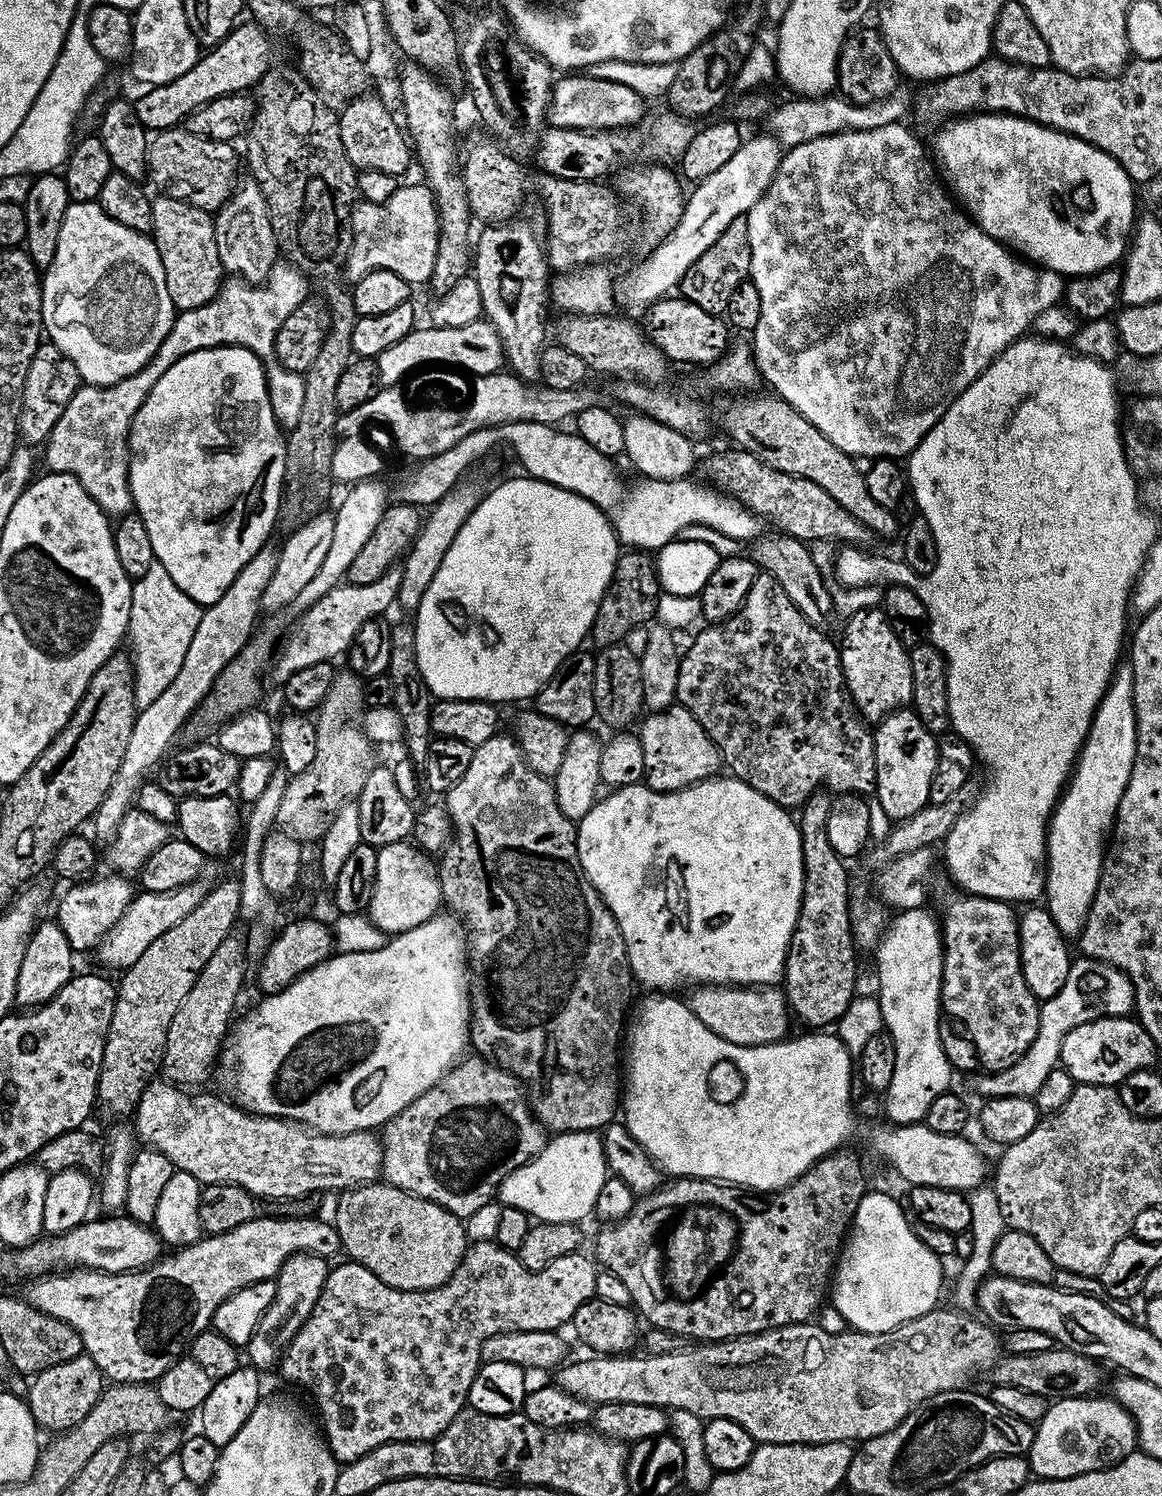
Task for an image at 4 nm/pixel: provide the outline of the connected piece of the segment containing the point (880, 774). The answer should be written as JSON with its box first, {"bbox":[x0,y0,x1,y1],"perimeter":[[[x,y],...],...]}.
{"bbox":[875,707,938,822],"perimeter":[[[911,707],[892,712],[875,725],[876,791],[882,807],[892,822],[918,814],[930,802],[930,782],[938,762],[937,737],[916,717]]]}

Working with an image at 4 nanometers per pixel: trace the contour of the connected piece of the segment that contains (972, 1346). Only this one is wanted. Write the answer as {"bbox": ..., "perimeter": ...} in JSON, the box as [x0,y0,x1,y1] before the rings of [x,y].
{"bbox":[687,1306,1002,1444],"perimeter":[[[937,1306],[931,1312],[922,1314],[901,1328],[892,1332],[857,1332],[845,1330],[836,1334],[825,1332],[816,1322],[802,1324],[787,1324],[781,1328],[771,1328],[753,1336],[741,1336],[734,1340],[718,1340],[704,1342],[699,1346],[687,1349],[688,1353],[688,1410],[696,1414],[705,1422],[714,1418],[730,1418],[730,1422],[738,1422],[742,1430],[746,1430],[761,1444],[825,1444],[826,1442],[863,1442],[874,1438],[878,1434],[886,1434],[896,1428],[905,1418],[920,1407],[925,1400],[939,1392],[955,1392],[963,1389],[964,1384],[972,1374],[984,1368],[991,1369],[992,1365],[1002,1356],[1002,1344],[996,1341],[997,1333],[983,1319],[969,1314],[964,1310],[953,1310],[951,1307]]]}

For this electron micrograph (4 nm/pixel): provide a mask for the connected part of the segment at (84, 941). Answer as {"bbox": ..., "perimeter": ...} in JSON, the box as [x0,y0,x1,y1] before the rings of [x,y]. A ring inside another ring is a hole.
{"bbox":[55,874,134,954],"perimeter":[[[120,874],[104,876],[101,880],[89,878],[83,882],[73,883],[64,892],[60,905],[56,908],[55,923],[62,926],[66,938],[70,942],[73,953],[80,954],[87,948],[95,949],[107,934],[122,918],[122,914],[130,906],[134,890],[132,890],[131,879]]]}

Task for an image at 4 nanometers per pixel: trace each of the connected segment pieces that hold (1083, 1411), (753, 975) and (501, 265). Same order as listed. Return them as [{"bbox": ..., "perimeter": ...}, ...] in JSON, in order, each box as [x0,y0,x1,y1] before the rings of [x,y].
[{"bbox":[1026,1395,1137,1480],"perimeter":[[[1099,1395],[1079,1396],[1065,1400],[1053,1400],[1047,1405],[1045,1414],[1035,1425],[1036,1433],[1030,1450],[1026,1453],[1028,1466],[1033,1477],[1041,1480],[1074,1478],[1078,1474],[1090,1474],[1103,1468],[1110,1468],[1137,1451],[1136,1424],[1132,1416],[1114,1398],[1099,1400]]]},{"bbox":[576,774,804,992],"perimeter":[[[717,774],[710,780],[679,788],[676,792],[655,792],[641,782],[634,786],[617,788],[607,793],[608,797],[597,799],[589,813],[582,817],[576,829],[578,858],[586,878],[598,890],[606,906],[614,914],[622,931],[626,946],[631,975],[637,985],[645,984],[650,992],[672,992],[684,984],[722,984],[725,986],[772,986],[783,977],[784,959],[788,953],[788,943],[796,925],[802,902],[804,885],[804,863],[802,862],[802,842],[797,821],[791,811],[776,804],[766,794],[754,790],[738,778],[732,780],[728,774]]]},{"bbox":[474,218,550,382],"perimeter":[[[513,218],[507,222],[501,222],[495,226],[485,227],[484,233],[479,236],[474,244],[474,275],[478,282],[478,290],[480,291],[480,305],[482,307],[483,315],[486,317],[489,324],[493,324],[496,328],[496,333],[500,335],[500,340],[504,344],[504,355],[506,357],[506,364],[515,375],[519,376],[521,380],[529,382],[536,382],[541,379],[540,374],[540,358],[544,353],[546,347],[546,339],[544,340],[544,307],[549,307],[550,304],[550,269],[548,266],[548,258],[546,255],[546,248],[543,243],[536,241],[536,232],[521,218]]]}]

